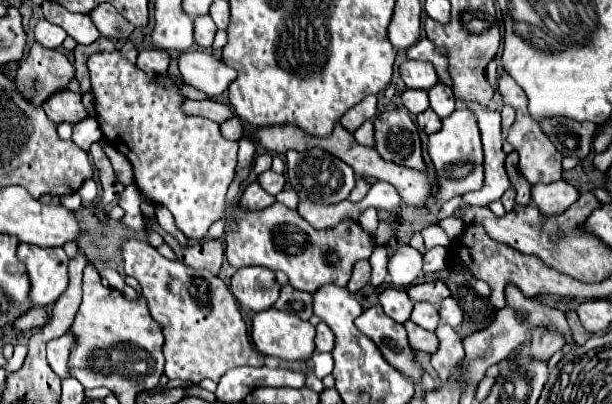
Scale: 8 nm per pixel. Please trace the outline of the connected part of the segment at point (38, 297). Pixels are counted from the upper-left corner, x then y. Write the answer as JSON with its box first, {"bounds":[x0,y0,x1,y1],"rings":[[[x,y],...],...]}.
{"bounds":[18,246,68,306],"rings":[[[18,246],[18,258],[26,264],[32,282],[30,298],[36,306],[56,302],[68,286],[68,256],[62,248]]]}

